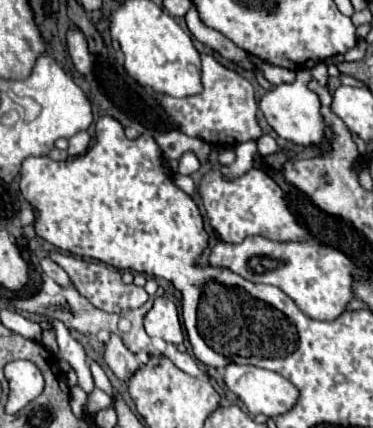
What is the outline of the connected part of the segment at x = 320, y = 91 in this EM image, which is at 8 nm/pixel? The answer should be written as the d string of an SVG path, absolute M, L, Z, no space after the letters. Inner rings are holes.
M314 78L310 80L308 88L318 95L319 100L323 105L328 107L330 106L332 102L332 95L328 90L322 88Z

